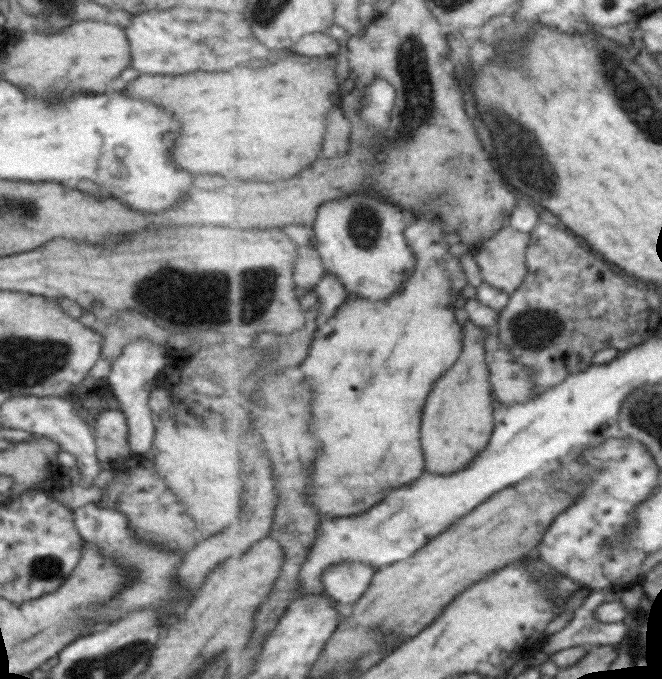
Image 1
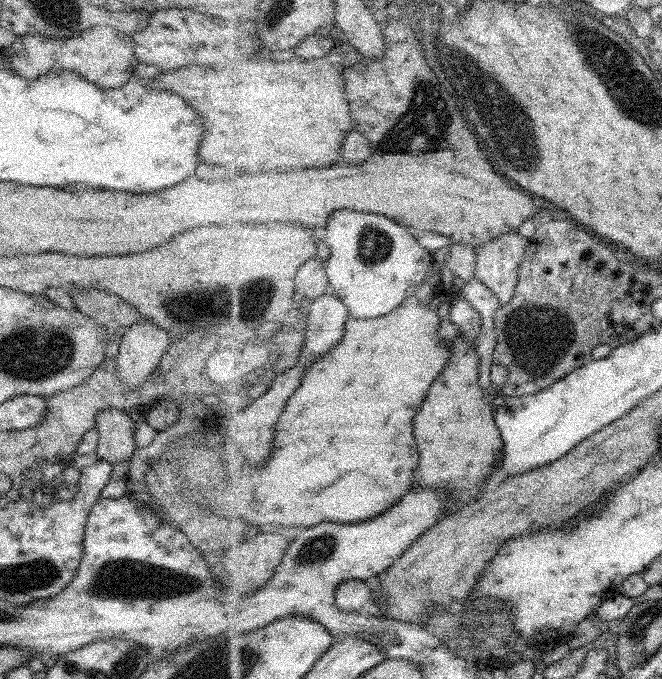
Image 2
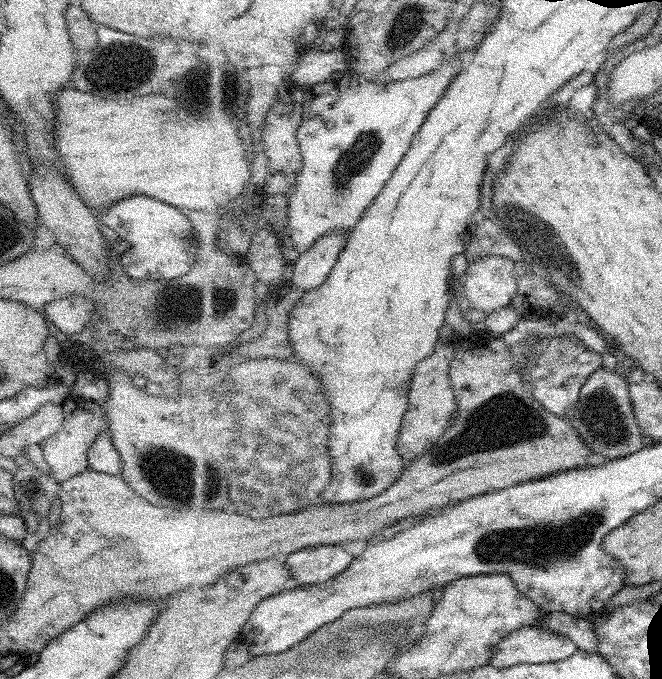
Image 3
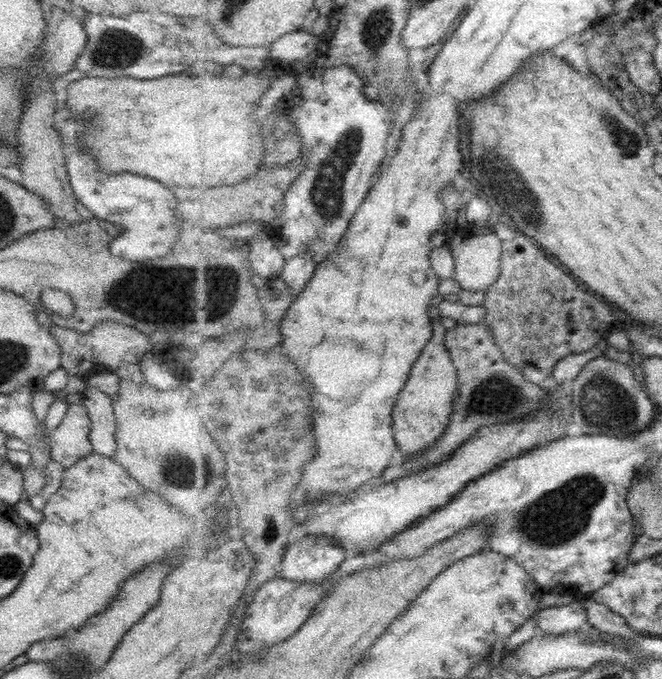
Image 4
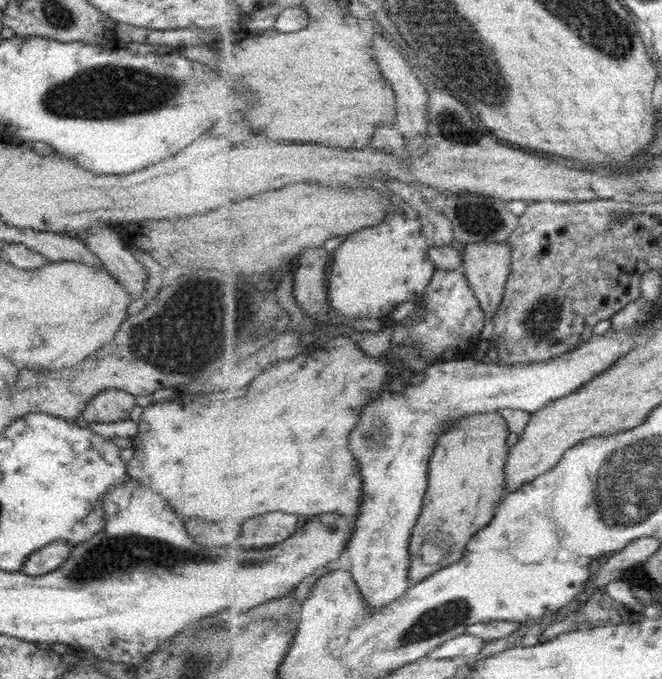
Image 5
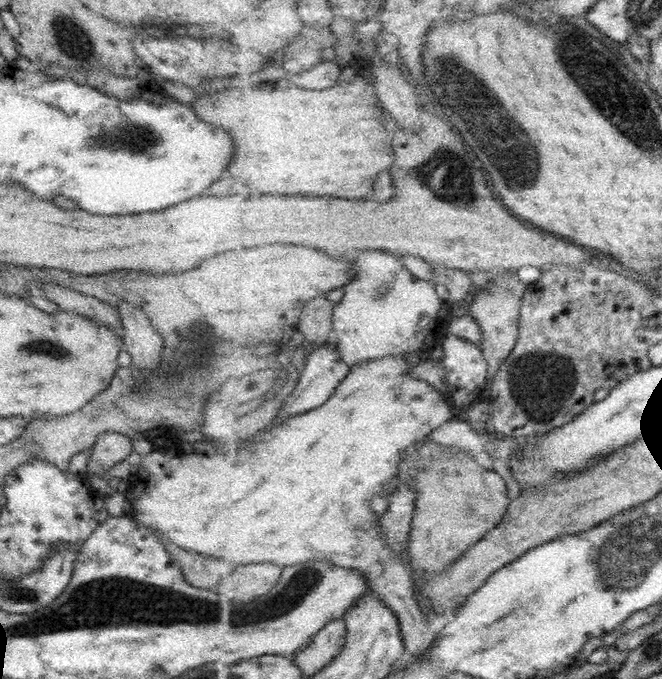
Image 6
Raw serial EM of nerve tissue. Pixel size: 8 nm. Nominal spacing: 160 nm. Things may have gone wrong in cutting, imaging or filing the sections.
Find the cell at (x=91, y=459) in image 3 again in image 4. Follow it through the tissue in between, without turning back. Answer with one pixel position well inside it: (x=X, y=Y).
(x=103, y=427)

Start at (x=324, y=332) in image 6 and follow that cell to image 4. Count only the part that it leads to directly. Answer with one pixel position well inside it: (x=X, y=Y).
(x=268, y=262)

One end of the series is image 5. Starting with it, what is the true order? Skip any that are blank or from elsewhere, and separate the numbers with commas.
5, 6, 2, 1, 4, 3

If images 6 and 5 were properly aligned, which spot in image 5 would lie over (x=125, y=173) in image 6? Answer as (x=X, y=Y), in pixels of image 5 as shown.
(x=110, y=128)

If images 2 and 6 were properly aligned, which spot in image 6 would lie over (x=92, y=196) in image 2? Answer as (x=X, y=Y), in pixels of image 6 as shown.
(x=98, y=217)

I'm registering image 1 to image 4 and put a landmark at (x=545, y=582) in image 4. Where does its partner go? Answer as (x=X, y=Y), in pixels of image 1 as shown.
(x=582, y=578)

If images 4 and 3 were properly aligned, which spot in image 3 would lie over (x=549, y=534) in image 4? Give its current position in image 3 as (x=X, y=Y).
(x=547, y=563)

